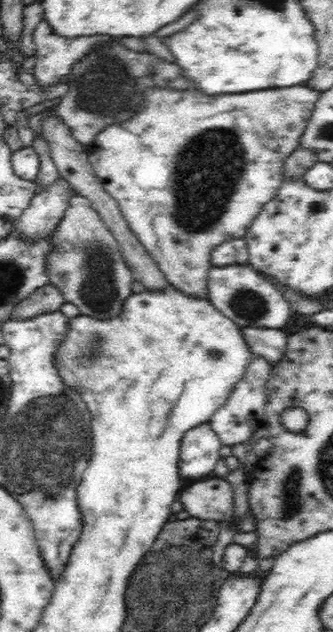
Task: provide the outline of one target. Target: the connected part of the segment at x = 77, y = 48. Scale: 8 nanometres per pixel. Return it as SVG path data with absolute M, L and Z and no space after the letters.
M44 19L38 22L32 34L36 46L33 77L40 86L51 86L62 81L83 56L91 52L101 42L108 42L106 35L79 36L65 38L51 32Z

